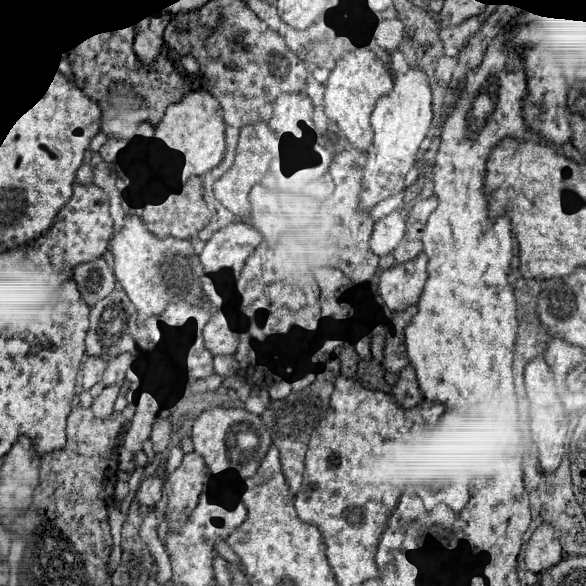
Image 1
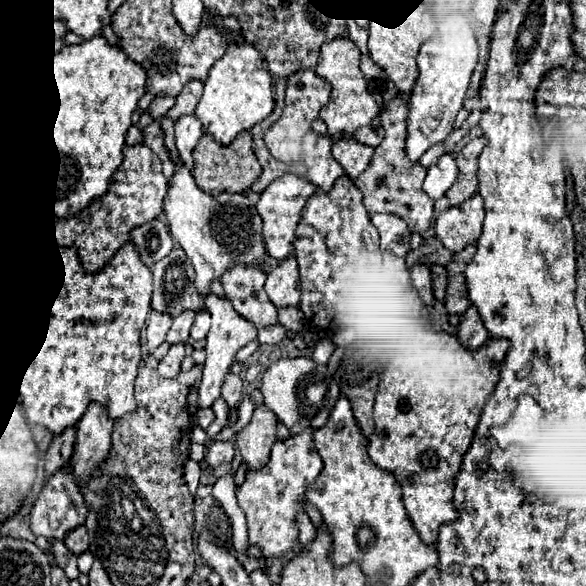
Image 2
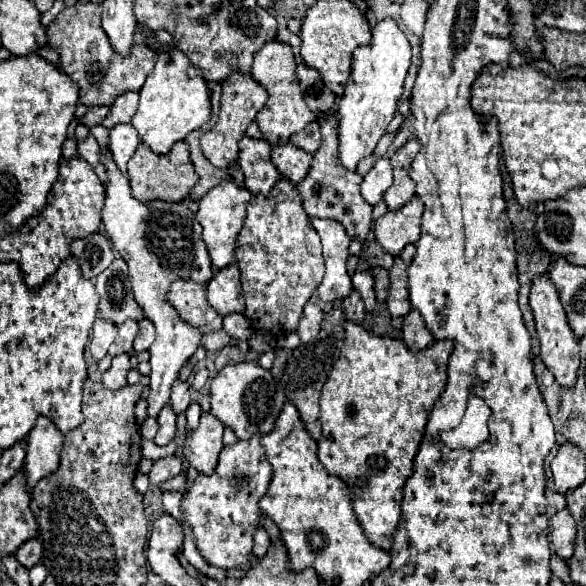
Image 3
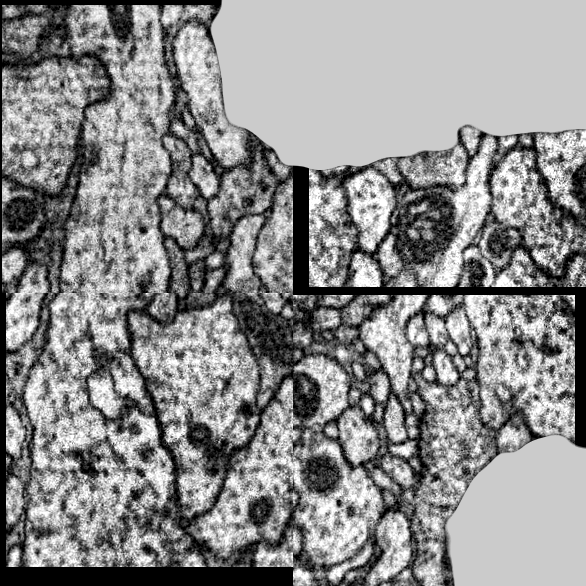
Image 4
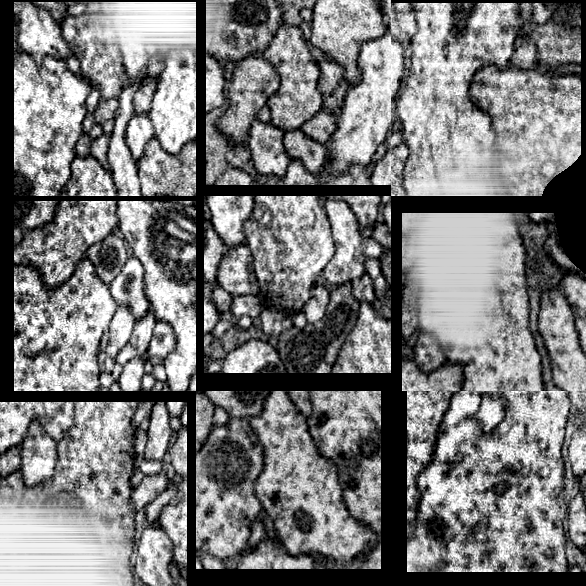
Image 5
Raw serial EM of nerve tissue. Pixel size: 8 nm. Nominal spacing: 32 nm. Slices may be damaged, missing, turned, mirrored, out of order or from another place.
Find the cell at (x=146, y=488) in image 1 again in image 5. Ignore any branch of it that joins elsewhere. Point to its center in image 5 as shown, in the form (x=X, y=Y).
(x=155, y=485)

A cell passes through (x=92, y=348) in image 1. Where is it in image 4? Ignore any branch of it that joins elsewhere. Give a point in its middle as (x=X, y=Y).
(x=478, y=275)

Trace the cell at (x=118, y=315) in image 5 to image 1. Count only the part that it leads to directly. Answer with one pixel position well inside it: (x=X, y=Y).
(x=93, y=371)

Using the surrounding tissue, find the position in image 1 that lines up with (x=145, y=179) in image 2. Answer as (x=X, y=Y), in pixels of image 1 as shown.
(x=92, y=217)

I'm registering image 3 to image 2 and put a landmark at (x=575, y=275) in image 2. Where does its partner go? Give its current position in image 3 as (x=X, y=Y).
(x=516, y=272)

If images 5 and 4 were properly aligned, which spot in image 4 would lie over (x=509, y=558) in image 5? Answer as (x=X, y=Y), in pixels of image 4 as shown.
(x=81, y=541)

